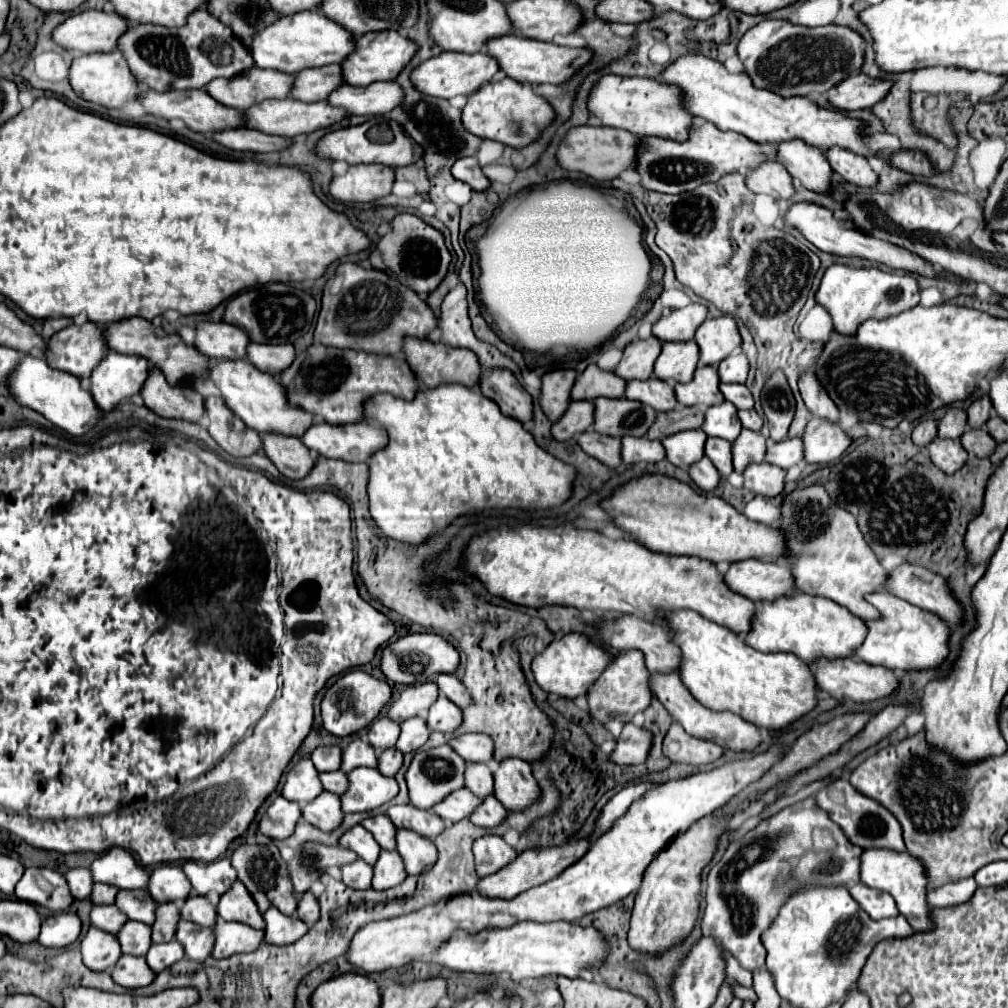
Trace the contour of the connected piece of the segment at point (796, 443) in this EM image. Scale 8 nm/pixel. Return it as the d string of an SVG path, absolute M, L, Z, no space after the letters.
M784 439L780 443L768 441L766 459L772 465L778 465L782 469L788 469L802 461L802 439Z

